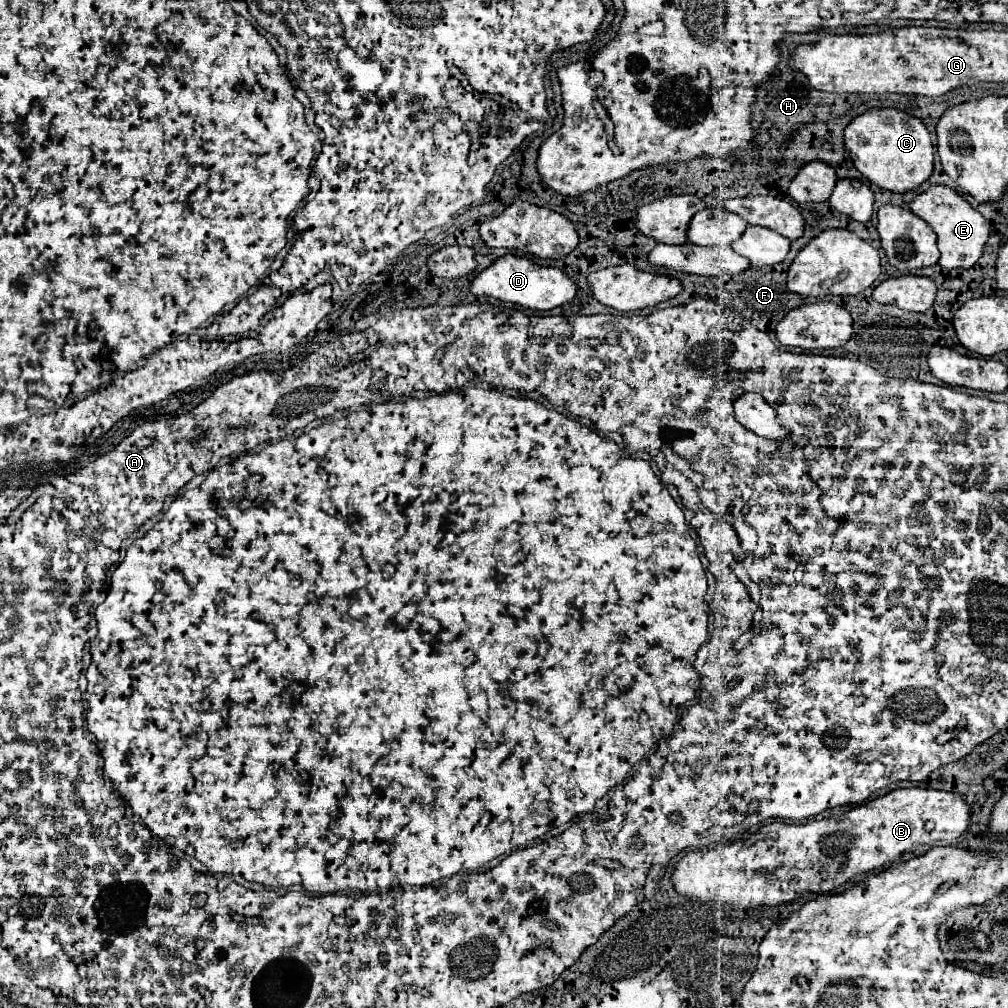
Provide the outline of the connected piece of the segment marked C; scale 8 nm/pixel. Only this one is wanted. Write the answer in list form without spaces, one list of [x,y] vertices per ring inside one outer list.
[[[873,108],[845,128],[845,148],[855,168],[879,188],[895,194],[917,190],[933,174],[933,144],[927,126],[895,108]]]

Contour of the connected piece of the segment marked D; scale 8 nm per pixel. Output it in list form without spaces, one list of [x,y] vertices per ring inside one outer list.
[[[507,254],[499,258],[495,264],[491,264],[489,268],[485,268],[483,272],[479,272],[479,276],[475,276],[471,284],[471,292],[475,296],[491,296],[531,310],[553,310],[557,306],[571,302],[577,294],[577,286],[561,268],[539,266],[525,256]]]

